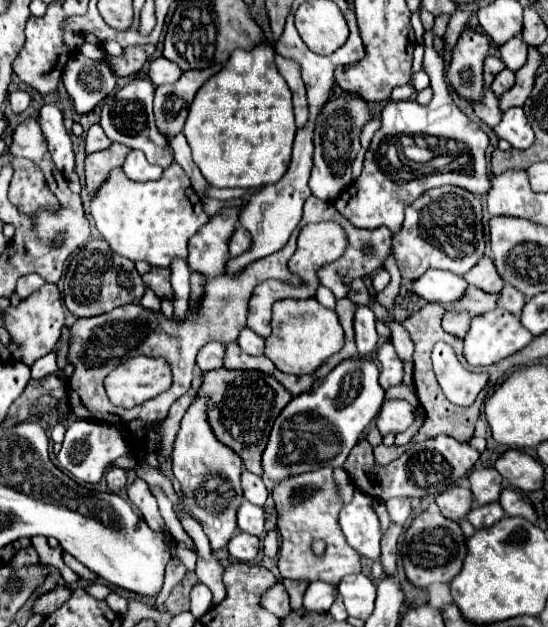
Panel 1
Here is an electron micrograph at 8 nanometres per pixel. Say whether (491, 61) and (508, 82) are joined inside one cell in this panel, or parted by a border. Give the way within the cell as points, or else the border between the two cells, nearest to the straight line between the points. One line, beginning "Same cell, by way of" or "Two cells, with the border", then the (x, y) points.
Two cells, with the border (491, 89), (492, 82), (494, 81), (496, 74), (499, 74), (505, 67)

